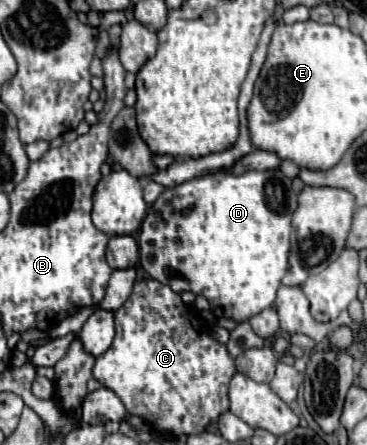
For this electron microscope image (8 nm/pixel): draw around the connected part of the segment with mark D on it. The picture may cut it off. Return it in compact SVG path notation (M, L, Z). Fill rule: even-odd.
M250 170L244 172L240 176L232 176L226 172L212 172L212 174L204 174L198 176L190 182L184 182L182 186L174 186L174 188L166 188L158 200L148 208L146 218L142 220L140 232L138 232L138 246L140 246L140 264L142 268L158 282L168 284L174 292L192 292L192 294L202 294L208 302L210 302L210 310L214 316L224 316L230 318L234 322L244 322L250 320L252 316L256 316L258 312L262 312L264 308L272 306L276 300L276 290L280 288L280 280L288 270L288 252L290 252L290 220L292 214L296 210L296 192L292 190L292 180L288 176L284 176L280 170Z

